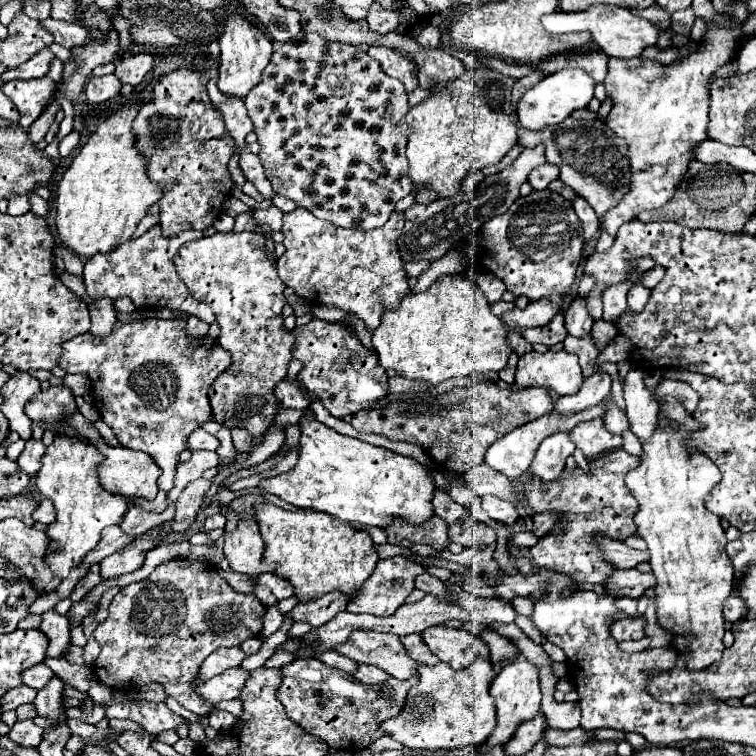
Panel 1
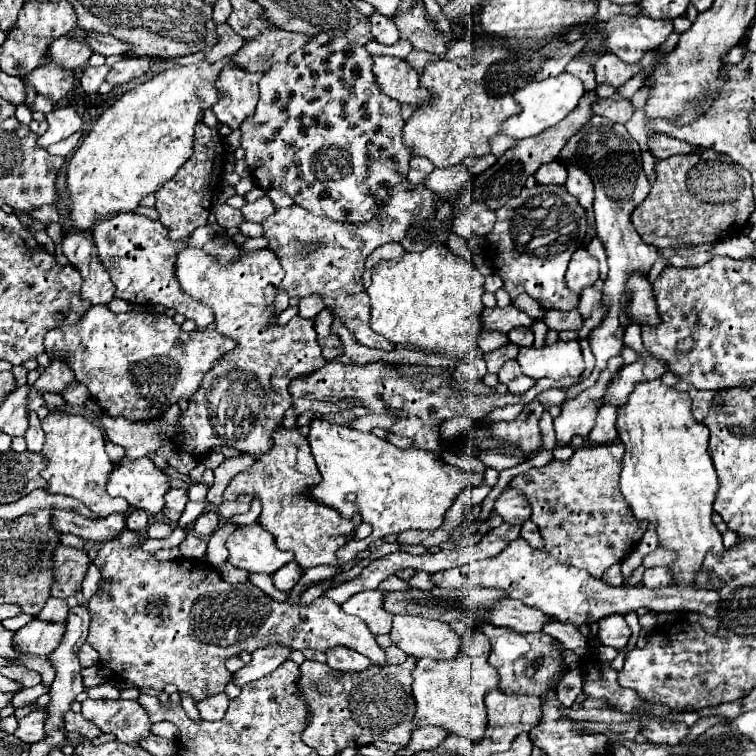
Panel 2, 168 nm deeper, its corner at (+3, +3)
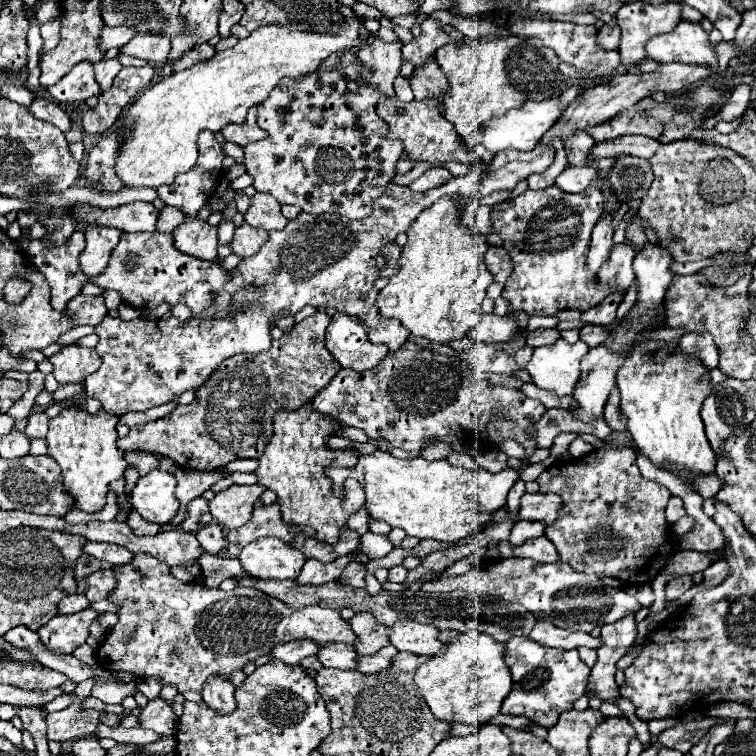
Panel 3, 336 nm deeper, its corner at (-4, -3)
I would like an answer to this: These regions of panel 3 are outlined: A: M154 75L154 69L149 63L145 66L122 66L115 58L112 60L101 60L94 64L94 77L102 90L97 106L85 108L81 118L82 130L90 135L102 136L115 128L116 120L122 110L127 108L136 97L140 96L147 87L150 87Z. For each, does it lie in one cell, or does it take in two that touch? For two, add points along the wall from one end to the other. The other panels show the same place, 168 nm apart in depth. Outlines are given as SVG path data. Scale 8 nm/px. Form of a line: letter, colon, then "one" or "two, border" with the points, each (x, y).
A: two, border (124, 67), (114, 76), (110, 87), (102, 92)

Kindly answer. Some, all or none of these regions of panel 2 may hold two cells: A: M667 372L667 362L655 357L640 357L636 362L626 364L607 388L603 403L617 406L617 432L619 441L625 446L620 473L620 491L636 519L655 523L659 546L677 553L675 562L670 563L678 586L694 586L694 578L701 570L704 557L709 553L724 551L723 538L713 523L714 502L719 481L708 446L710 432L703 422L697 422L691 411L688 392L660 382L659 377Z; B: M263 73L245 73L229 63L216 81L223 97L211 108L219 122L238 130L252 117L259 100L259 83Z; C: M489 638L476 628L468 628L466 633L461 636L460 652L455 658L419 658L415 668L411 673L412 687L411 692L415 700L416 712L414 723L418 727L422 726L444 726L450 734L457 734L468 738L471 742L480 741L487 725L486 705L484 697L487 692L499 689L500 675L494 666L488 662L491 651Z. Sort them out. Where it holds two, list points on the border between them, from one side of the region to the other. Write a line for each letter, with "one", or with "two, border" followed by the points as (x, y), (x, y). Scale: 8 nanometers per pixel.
A: two, border (658, 379), (638, 381), (632, 387), (627, 399), (617, 407)
B: one
C: one

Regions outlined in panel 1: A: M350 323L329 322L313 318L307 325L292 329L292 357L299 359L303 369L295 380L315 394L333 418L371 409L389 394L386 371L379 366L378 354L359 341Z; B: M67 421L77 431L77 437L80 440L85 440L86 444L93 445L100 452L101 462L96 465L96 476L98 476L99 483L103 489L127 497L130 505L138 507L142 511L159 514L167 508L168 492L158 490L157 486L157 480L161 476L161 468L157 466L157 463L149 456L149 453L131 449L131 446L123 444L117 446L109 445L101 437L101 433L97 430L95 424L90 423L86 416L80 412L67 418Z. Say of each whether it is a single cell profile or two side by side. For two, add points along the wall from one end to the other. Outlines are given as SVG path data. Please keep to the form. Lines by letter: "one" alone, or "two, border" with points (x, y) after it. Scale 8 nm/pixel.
A: one
B: two, border (158, 490), (156, 495), (150, 499), (142, 496), (130, 496), (128, 498)

